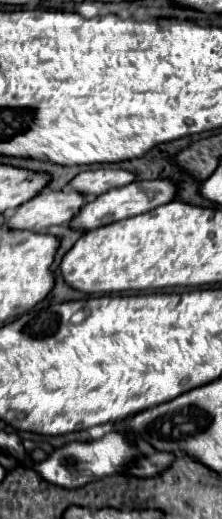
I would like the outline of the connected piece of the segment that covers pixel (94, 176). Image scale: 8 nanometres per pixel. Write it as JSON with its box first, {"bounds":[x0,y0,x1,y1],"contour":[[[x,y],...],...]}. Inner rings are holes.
{"bounds":[70,169,136,197],"contour":[[[96,169],[96,171],[84,171],[80,175],[76,175],[70,185],[84,193],[86,197],[98,197],[114,187],[122,187],[128,185],[136,179],[134,173],[124,171],[124,169]]]}

